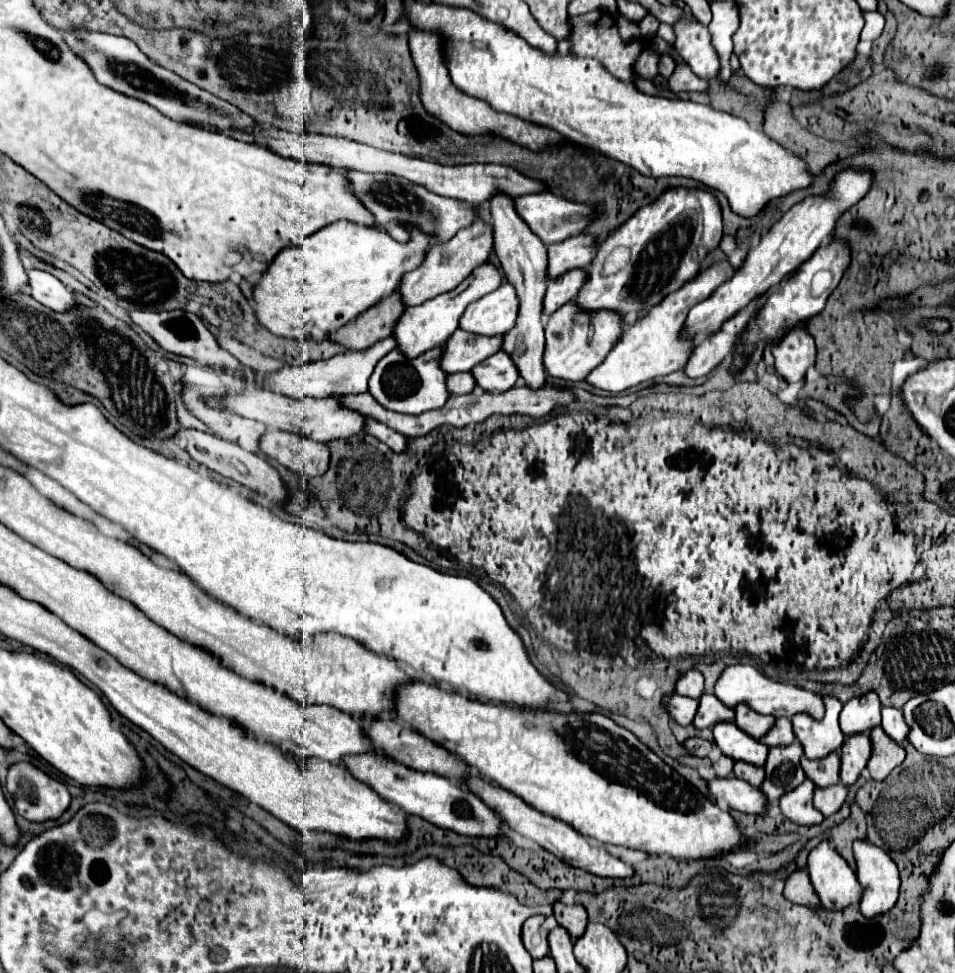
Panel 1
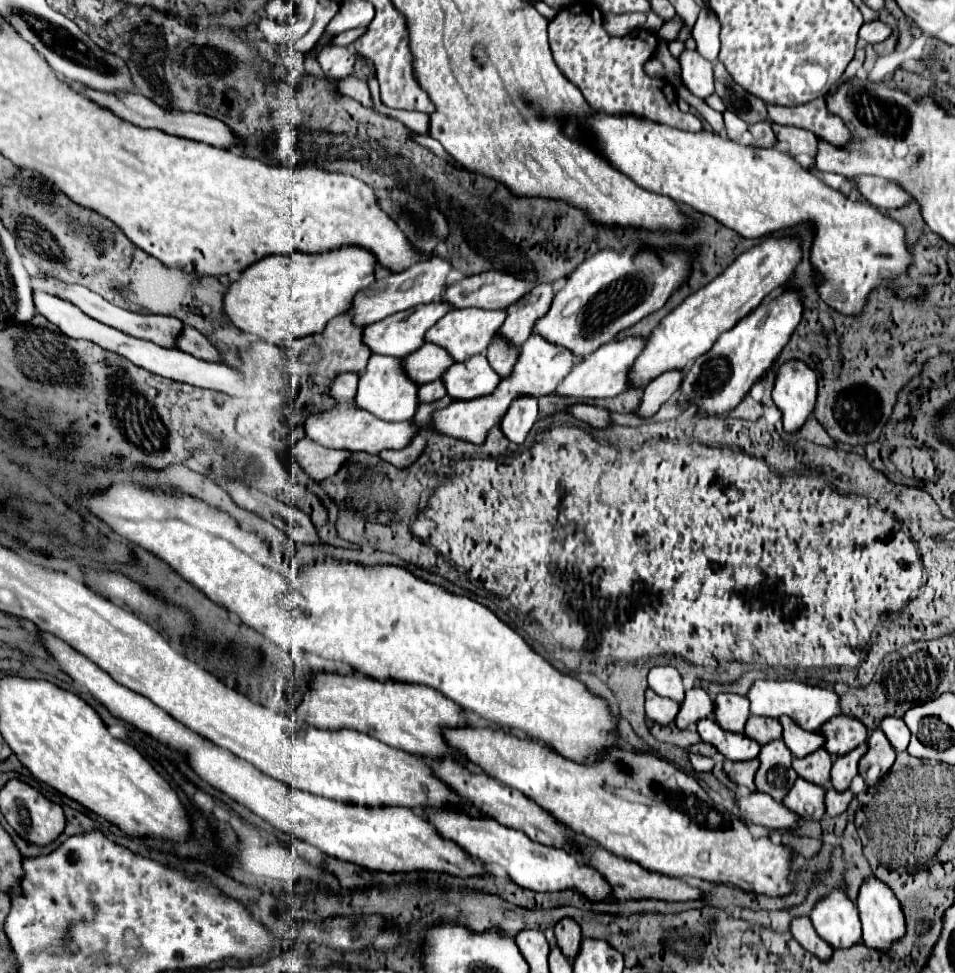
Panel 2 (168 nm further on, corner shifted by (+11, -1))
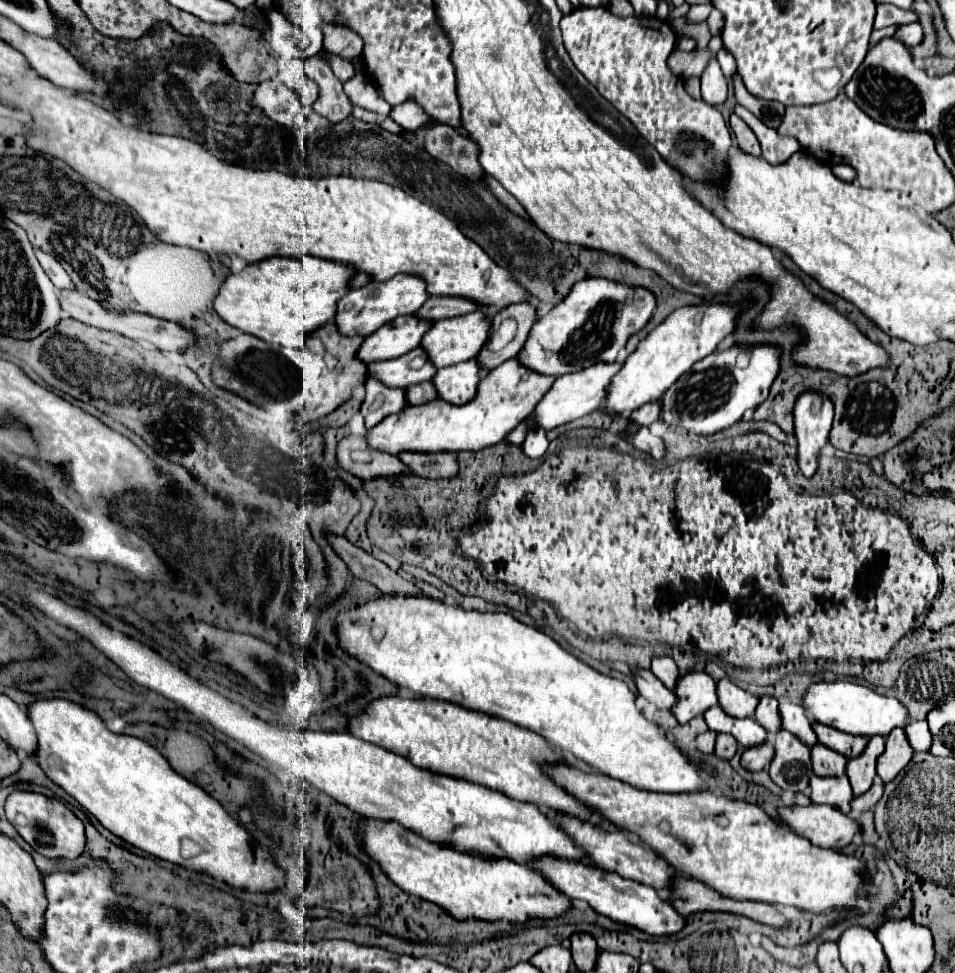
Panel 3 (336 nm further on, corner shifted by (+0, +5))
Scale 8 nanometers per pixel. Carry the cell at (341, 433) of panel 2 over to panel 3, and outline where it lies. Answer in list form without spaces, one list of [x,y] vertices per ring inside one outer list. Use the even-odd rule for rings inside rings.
[[[511,358],[485,374],[483,382],[479,382],[477,396],[471,402],[463,406],[453,406],[439,398],[421,406],[407,406],[403,412],[385,416],[379,424],[369,428],[365,440],[373,450],[381,450],[387,454],[399,454],[403,450],[483,450],[501,442],[521,420],[525,420],[535,410],[535,404],[539,404],[539,398],[547,394],[553,382],[553,376],[527,370],[519,362],[519,358]]]

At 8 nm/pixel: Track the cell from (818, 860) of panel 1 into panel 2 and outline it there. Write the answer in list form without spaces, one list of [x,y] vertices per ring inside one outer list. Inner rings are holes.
[[[834,888],[830,896],[816,904],[810,920],[818,936],[832,948],[852,948],[862,942],[858,910],[840,888]]]

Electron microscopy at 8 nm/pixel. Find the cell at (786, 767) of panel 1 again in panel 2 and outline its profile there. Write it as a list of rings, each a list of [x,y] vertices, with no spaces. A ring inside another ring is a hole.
[[[772,740],[762,746],[758,758],[760,768],[756,772],[756,790],[766,792],[776,802],[782,802],[798,778],[792,770],[792,752],[782,740]]]

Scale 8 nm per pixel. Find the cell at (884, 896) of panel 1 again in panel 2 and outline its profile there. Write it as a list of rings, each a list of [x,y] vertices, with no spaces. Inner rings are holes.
[[[870,878],[862,884],[858,896],[860,922],[864,932],[864,944],[888,954],[890,948],[904,938],[906,920],[902,908],[892,890],[878,878]]]

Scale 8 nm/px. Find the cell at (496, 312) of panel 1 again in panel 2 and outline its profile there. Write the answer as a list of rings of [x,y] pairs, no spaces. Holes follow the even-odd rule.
[[[468,308],[468,310],[450,310],[438,324],[434,324],[426,332],[426,342],[432,342],[444,350],[450,352],[452,360],[462,362],[474,354],[482,354],[488,344],[492,342],[496,330],[504,322],[506,312],[504,310],[480,310],[480,308]]]

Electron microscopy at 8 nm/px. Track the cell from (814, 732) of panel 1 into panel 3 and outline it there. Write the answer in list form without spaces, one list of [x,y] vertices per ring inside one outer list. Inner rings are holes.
[[[781,700],[779,710],[781,710],[781,718],[783,718],[783,728],[785,730],[795,734],[807,746],[815,746],[817,744],[817,734],[815,734],[811,722],[807,720],[805,710],[803,710],[801,704],[795,704],[795,702],[789,702],[789,700]]]

